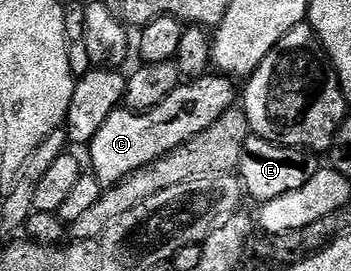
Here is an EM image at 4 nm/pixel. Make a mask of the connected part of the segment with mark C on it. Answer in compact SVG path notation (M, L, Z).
M206 75L178 85L163 103L145 113L138 113L128 107L115 110L103 123L99 135L87 146L91 171L99 179L103 187L119 183L131 171L139 171L139 167L155 163L155 159L165 157L175 147L190 141L199 131L207 131L215 119L219 119L229 109L234 108L239 97L239 89L225 75Z

